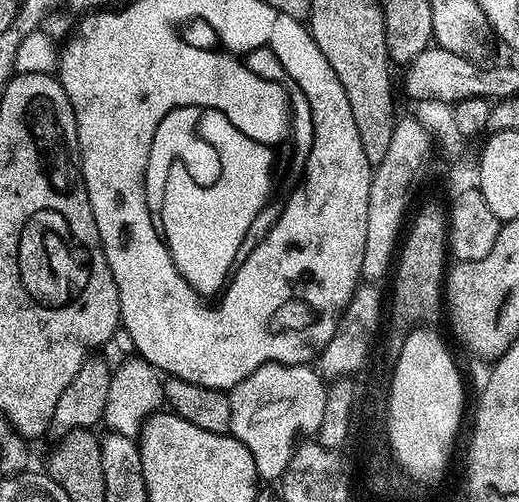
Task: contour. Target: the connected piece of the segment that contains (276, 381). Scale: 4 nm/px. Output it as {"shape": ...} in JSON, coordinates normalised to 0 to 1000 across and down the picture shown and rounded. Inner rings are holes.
{"shape":[[[530,721],[507,725],[495,739],[474,749],[439,781],[443,795],[445,867],[468,886],[480,890],[489,906],[491,934],[505,956],[543,952],[553,936],[576,859],[595,867],[613,861],[618,833],[624,825],[626,795],[630,793],[624,753],[595,727],[541,727]]]}

